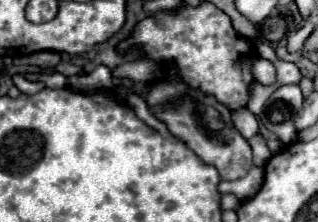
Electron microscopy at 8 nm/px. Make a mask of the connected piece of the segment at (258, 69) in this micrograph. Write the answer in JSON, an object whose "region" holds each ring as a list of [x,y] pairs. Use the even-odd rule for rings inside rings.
{"region":[[[258,58],[252,72],[254,72],[254,78],[256,78],[258,84],[262,84],[262,86],[272,86],[272,84],[276,84],[276,68],[274,68],[272,62]]]}

